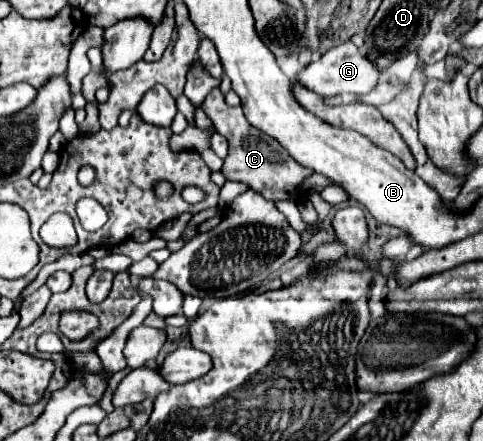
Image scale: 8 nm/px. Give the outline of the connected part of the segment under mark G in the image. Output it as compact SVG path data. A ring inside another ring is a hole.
M352 41L332 47L318 61L310 63L308 67L304 67L298 73L298 83L302 83L304 87L312 89L314 93L318 93L322 97L334 97L334 95L344 95L344 93L364 95L376 87L378 79L380 79L378 67L372 61L368 61L368 55L364 53L364 49L356 47Z

